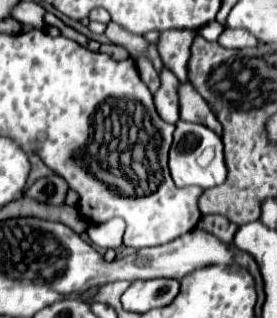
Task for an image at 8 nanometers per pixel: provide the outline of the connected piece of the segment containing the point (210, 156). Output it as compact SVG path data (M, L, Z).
M178 122L174 132L174 142L170 148L170 172L176 186L200 186L200 188L214 188L226 180L226 164L224 164L224 146L222 138L202 124Z

